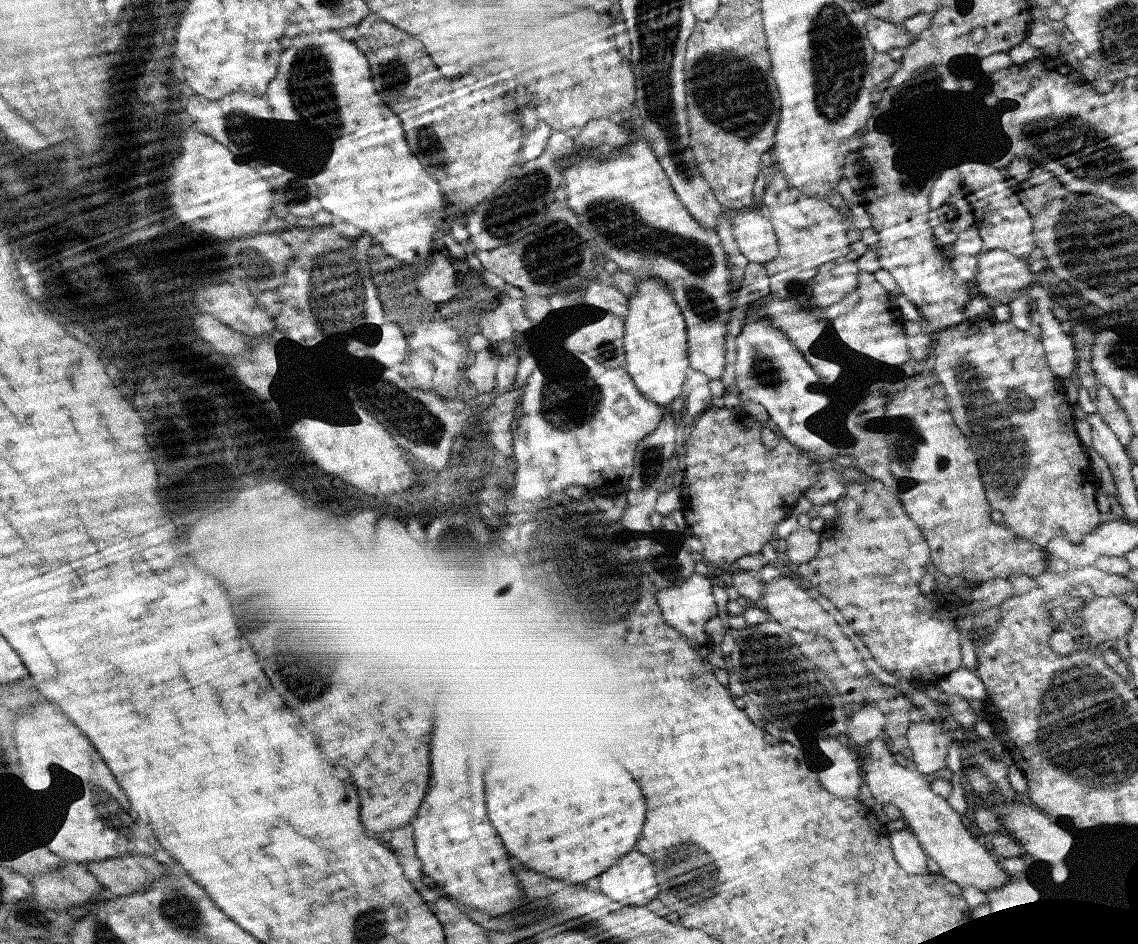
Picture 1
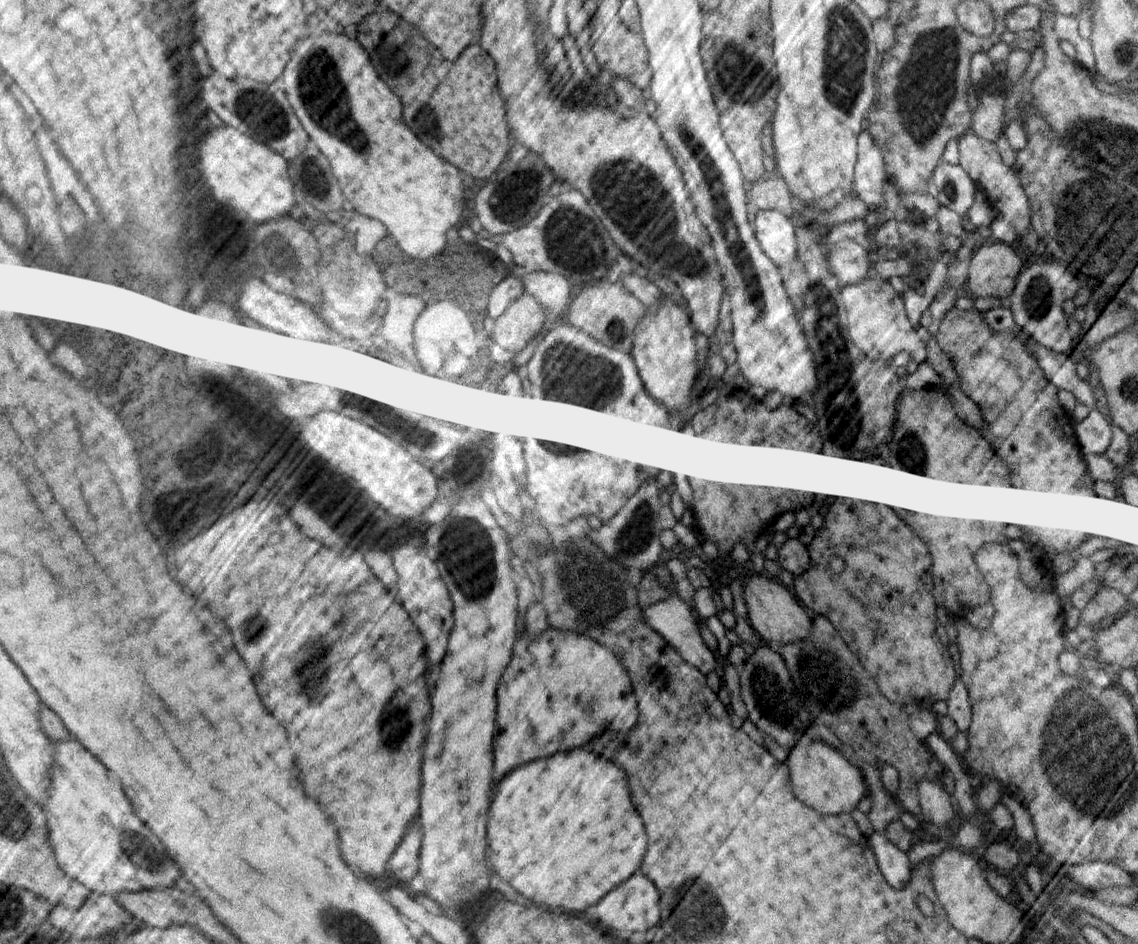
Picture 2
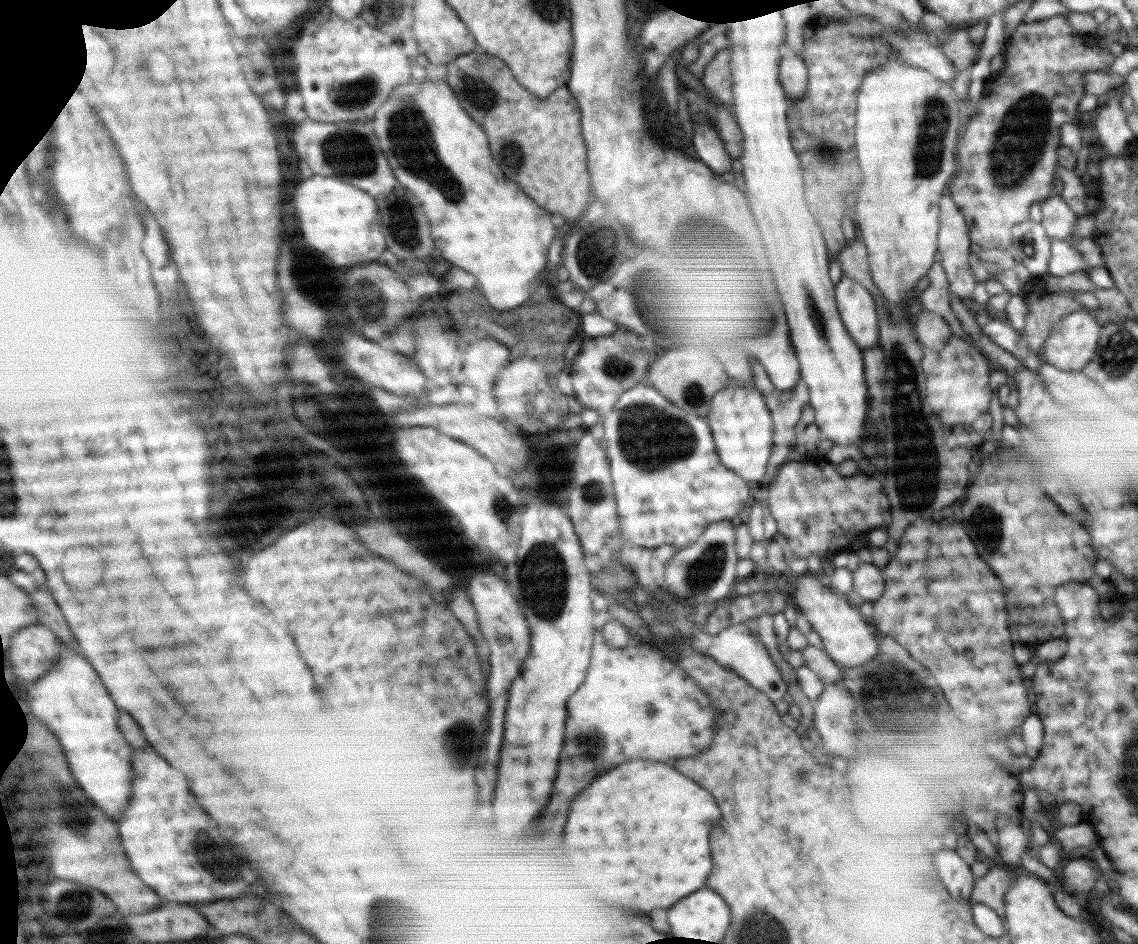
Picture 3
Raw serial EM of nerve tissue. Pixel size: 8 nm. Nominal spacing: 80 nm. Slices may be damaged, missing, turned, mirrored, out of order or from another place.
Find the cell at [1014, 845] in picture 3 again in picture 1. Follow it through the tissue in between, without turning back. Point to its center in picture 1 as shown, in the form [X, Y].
[929, 744]

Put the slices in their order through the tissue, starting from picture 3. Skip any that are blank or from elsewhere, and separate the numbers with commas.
3, 2, 1

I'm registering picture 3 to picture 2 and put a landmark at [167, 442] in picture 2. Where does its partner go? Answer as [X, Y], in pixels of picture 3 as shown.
[247, 445]

